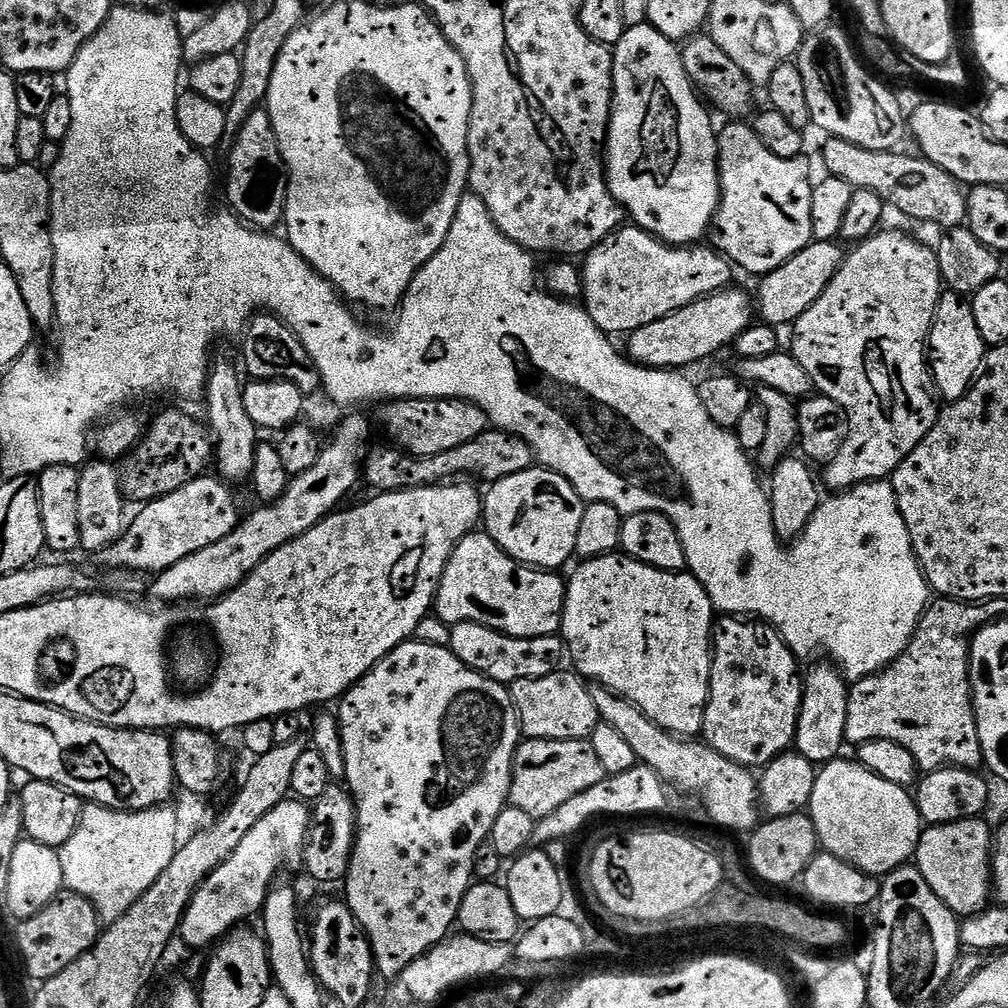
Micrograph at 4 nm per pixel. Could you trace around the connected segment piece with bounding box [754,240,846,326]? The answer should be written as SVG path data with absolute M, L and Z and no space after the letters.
M813 240L798 254L794 254L794 258L778 266L778 270L763 277L759 281L760 289L754 292L754 304L758 309L759 319L773 326L795 325L796 319L806 314L810 306L814 306L816 299L824 293L826 286L830 286L834 274L844 264L846 252L839 246L841 247L839 243L831 240Z

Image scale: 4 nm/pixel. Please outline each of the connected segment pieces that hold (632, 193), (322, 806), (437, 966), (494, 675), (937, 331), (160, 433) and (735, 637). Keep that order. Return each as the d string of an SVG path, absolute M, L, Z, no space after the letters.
M645 22L634 26L633 28L625 27L622 38L618 43L611 49L612 54L612 117L608 123L608 143L606 145L606 175L608 178L608 192L617 200L621 208L624 209L625 213L630 217L631 223L642 229L644 232L648 232L651 236L656 237L657 240L664 241L665 244L671 244L673 246L692 246L700 240L709 235L712 221L716 219L716 212L720 208L720 161L716 159L716 137L718 135L717 125L712 125L712 120L708 117L709 109L706 107L705 101L698 95L692 80L686 74L686 70L682 66L682 58L680 57L680 48L671 40L663 36L656 28L652 27L651 24Z
M329 784L326 794L314 801L311 809L312 827L308 829L308 842L304 845L302 868L320 884L336 884L347 877L352 847L356 845L356 801L347 787Z
M463 934L453 935L442 944L429 948L425 956L419 956L410 966L406 966L402 983L413 1001L420 1001L429 1006L435 1005L439 996L447 994L451 988L464 984L467 980L480 980L483 976L496 976L507 969L514 960L512 944L498 942L482 942L473 936Z
M478 622L451 625L448 647L470 670L499 684L510 686L522 678L542 678L557 671L565 663L566 649L559 635L542 638L514 638Z
M948 290L941 295L927 347L930 349L930 367L937 393L948 402L960 400L981 375L986 355L984 339L982 334L978 334L978 325L974 323L974 310L961 293Z
M164 412L149 423L143 438L123 457L118 468L120 490L129 501L157 500L205 475L213 460L214 440L203 419L195 420L188 412Z
M725 615L717 619L712 633L712 673L708 705L704 711L703 743L718 754L753 770L763 769L783 752L793 747L798 726L800 703L804 693L801 661L789 650L788 644L775 628L761 626L748 618Z

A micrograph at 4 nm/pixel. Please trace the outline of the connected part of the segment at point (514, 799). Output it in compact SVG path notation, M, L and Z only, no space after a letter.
M525 739L516 750L512 770L508 804L518 810L526 810L526 814L537 821L546 814L554 814L554 810L558 810L562 802L574 798L574 794L582 794L582 790L598 786L606 775L588 740Z

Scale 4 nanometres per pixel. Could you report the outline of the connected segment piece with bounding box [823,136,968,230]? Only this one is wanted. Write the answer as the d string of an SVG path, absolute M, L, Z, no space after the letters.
M828 136L824 144L824 172L834 178L842 178L842 182L850 182L852 188L865 188L874 190L878 198L884 200L889 209L897 208L904 216L912 220L929 220L937 224L940 230L951 230L961 227L968 215L968 198L965 189L946 170L934 166L923 156L913 154L907 156L901 150L891 152L879 152L878 150L866 150L862 146L854 146L854 142L846 142L837 136Z

